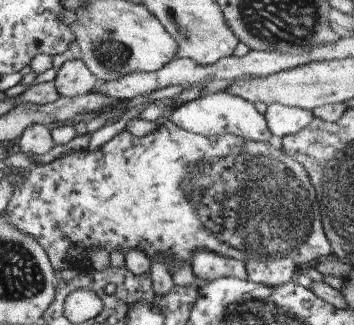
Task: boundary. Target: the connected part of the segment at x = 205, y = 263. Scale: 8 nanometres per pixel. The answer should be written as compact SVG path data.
M199 250L193 253L192 270L202 280L217 280L234 276L235 278L247 278L245 263L238 258L220 256L210 250Z

